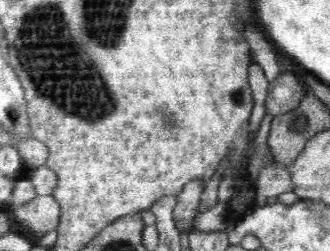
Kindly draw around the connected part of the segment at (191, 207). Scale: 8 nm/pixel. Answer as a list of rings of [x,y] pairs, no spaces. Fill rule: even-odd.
[[[191,182],[184,186],[177,197],[177,204],[173,210],[173,219],[180,231],[188,234],[194,226],[194,218],[197,216],[197,208],[200,206],[203,186],[200,182]]]

